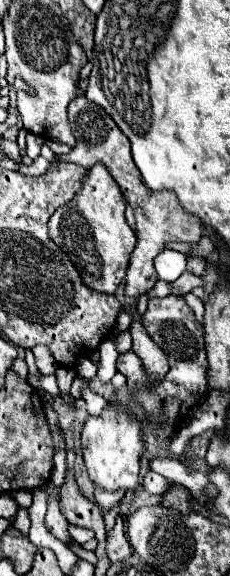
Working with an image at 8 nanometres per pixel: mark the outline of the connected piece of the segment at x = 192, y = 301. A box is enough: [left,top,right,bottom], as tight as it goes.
[184,292,205,324]

